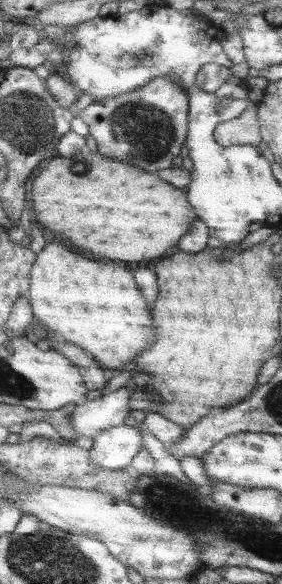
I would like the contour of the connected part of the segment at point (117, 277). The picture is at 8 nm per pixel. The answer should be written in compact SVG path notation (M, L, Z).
M50 241L36 257L36 263L32 267L32 287L30 297L32 311L38 321L38 331L54 331L60 333L70 343L76 343L84 347L88 353L96 357L108 371L126 371L134 367L134 361L138 359L138 353L142 353L148 345L154 343L154 313L148 311L146 299L142 297L140 289L134 283L134 273L126 271L122 267L110 265L110 263L98 263L88 261L86 257L70 251L62 241Z

